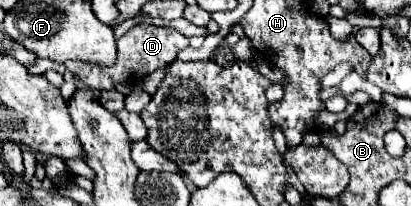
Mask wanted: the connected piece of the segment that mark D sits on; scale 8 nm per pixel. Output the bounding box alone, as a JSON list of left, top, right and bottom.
[65,24,189,90]

